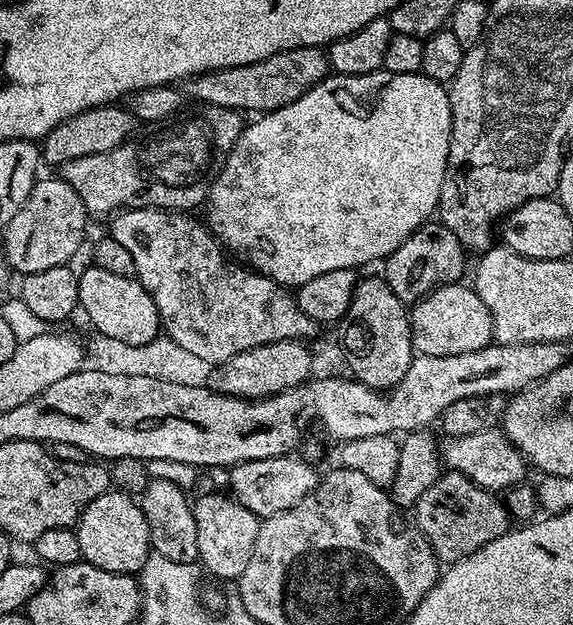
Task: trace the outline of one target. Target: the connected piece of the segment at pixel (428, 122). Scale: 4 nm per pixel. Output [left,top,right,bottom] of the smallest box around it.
[206,71,452,287]

